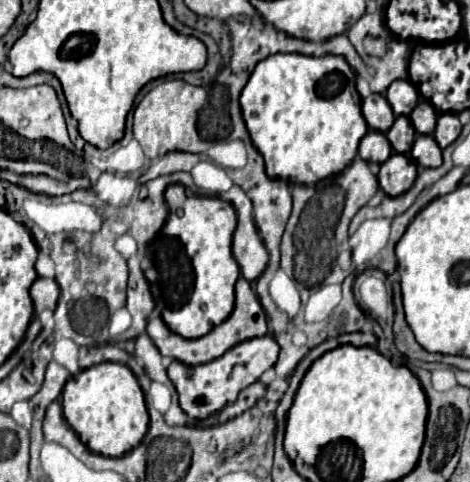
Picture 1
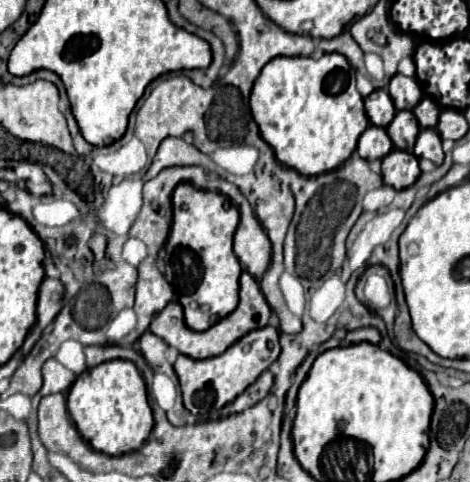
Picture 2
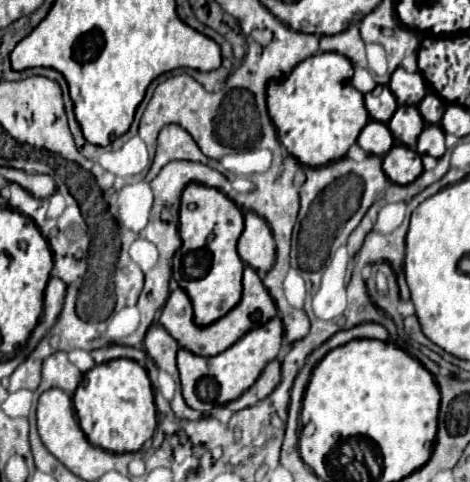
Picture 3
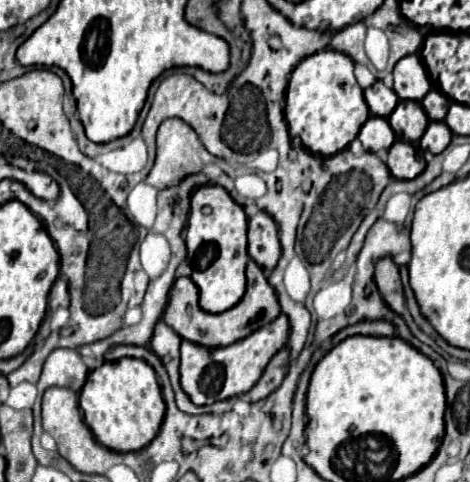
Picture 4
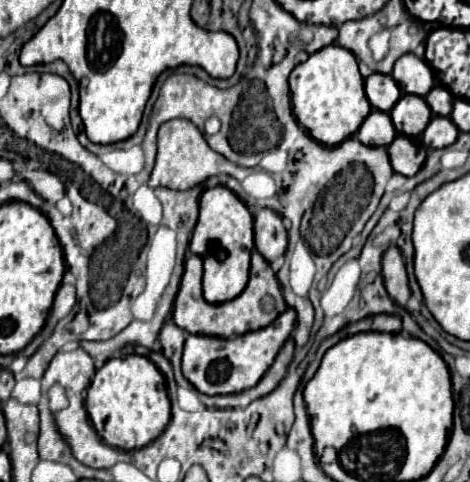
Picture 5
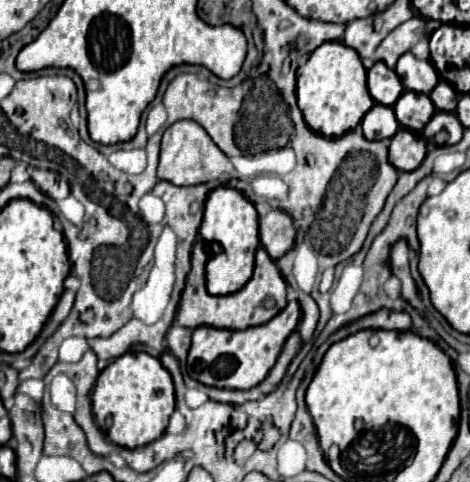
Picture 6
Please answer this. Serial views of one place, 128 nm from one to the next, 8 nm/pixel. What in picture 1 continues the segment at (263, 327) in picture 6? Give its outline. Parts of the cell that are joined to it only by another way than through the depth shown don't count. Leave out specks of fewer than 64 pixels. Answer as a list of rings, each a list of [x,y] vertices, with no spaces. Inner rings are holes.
[[[266,334],[266,336],[252,338],[252,340],[244,340],[236,346],[232,346],[224,356],[220,356],[212,362],[206,362],[206,364],[188,366],[188,364],[182,364],[180,360],[174,360],[168,368],[168,376],[178,390],[180,408],[192,418],[208,418],[208,416],[220,412],[228,402],[236,400],[240,390],[244,390],[246,386],[256,382],[262,376],[262,372],[266,372],[268,368],[272,368],[276,364],[278,350],[280,348],[278,348],[276,340],[270,334]]]

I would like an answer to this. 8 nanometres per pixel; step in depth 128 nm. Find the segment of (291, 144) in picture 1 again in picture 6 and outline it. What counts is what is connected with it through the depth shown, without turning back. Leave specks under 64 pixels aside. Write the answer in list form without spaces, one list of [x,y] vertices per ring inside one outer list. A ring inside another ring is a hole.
[[[324,42],[308,58],[296,74],[296,94],[298,108],[304,114],[306,124],[322,136],[342,136],[352,130],[362,116],[374,106],[374,100],[366,86],[366,68],[356,50],[348,48],[344,42]]]

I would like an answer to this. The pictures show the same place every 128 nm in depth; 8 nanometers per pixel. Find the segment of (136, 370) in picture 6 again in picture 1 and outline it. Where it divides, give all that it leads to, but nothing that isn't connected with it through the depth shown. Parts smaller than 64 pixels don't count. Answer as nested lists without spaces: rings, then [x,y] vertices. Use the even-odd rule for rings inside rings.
[[[100,362],[72,376],[62,392],[64,418],[74,428],[78,438],[96,454],[122,456],[136,448],[148,432],[148,410],[144,392],[126,364]]]

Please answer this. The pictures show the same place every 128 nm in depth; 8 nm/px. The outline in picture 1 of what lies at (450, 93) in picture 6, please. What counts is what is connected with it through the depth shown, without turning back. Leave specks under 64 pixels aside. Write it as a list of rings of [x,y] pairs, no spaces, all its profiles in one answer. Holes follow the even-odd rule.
[[[422,100],[410,114],[412,124],[416,128],[418,134],[432,134],[436,128],[436,120],[438,120],[438,112],[436,108],[432,108],[432,104],[428,104],[428,100]]]

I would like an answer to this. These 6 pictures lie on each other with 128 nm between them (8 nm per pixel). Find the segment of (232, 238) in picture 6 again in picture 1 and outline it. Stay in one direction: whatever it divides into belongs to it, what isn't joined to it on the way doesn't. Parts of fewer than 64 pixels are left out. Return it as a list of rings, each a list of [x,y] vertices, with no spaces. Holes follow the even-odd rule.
[[[172,184],[166,188],[166,202],[170,216],[164,228],[148,246],[148,256],[154,260],[154,268],[146,270],[146,278],[152,284],[156,300],[164,306],[162,318],[168,328],[184,338],[200,338],[224,322],[234,310],[234,284],[240,276],[240,268],[232,256],[230,244],[236,230],[236,212],[234,206],[222,198],[188,196],[182,184]]]

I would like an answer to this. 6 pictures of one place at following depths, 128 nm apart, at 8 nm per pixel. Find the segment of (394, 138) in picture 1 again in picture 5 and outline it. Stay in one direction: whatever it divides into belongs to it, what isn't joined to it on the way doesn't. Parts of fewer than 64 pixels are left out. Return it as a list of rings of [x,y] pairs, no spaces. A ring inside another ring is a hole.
[[[404,94],[390,110],[390,116],[398,134],[418,136],[432,120],[432,110],[428,108],[428,102],[422,96]]]

